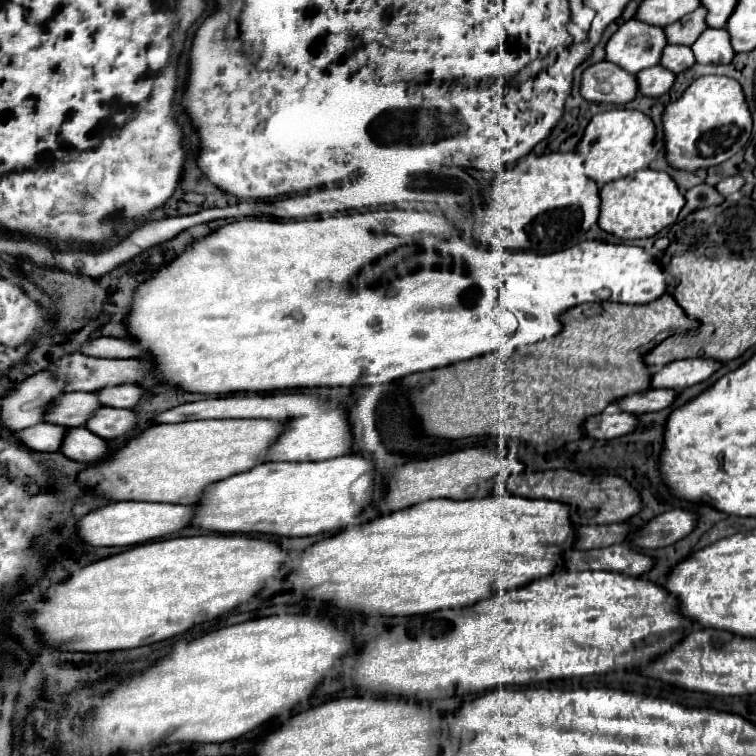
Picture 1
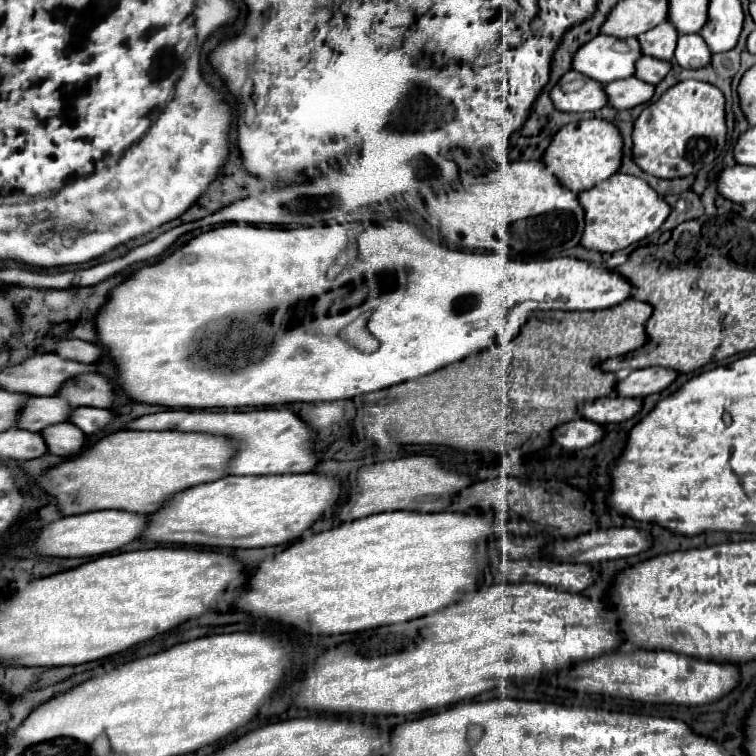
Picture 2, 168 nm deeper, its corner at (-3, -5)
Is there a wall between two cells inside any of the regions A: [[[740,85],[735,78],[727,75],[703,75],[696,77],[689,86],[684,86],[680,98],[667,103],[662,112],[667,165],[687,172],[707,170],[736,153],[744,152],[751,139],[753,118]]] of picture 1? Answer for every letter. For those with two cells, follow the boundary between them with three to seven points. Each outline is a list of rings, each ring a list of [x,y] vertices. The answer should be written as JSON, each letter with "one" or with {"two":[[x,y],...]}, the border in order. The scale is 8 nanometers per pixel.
{"A":"one"}

